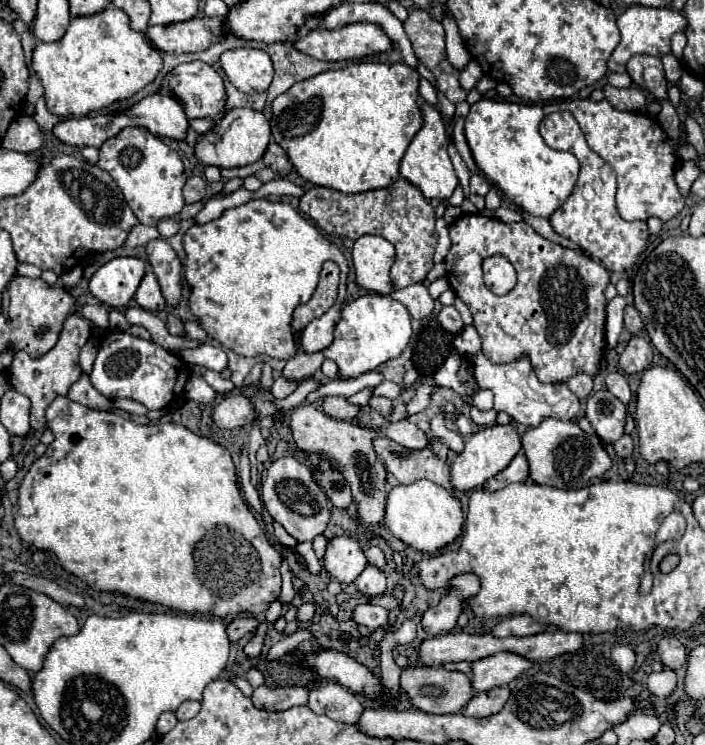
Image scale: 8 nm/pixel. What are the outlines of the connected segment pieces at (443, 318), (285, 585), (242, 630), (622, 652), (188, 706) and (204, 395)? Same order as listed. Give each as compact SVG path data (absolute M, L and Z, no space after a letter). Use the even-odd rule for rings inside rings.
M453 305L443 307L443 309L439 311L439 323L441 323L441 325L443 325L443 329L445 329L445 331L449 331L449 333L459 333L459 331L461 331L461 327L463 327L461 315L457 313L457 309L455 309Z
M283 558L280 567L280 573L282 576L282 587L278 600L283 605L291 604L295 596L295 590L293 589L293 584L292 584L292 577L291 577L292 573L289 569L288 563L285 558Z
M235 617L227 627L227 635L231 641L239 641L247 633L253 633L257 629L257 625L259 625L259 621L255 617Z
M617 645L617 647L613 647L613 651L611 651L611 659L617 663L617 667L621 669L621 671L631 671L633 669L633 665L635 665L635 653L633 653L633 649L631 647L625 647L625 645Z
M185 701L185 703L179 705L179 709L175 711L175 715L177 715L179 721L183 721L183 719L195 717L199 713L199 709L201 709L201 703L199 701Z
M193 375L185 385L185 397L199 403L209 403L215 399L215 391L203 381L203 377Z

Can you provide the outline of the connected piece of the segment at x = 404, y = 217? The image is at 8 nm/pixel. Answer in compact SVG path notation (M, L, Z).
M405 179L395 181L387 189L375 189L355 195L345 195L327 187L313 187L301 197L299 207L329 235L359 239L361 235L369 233L389 239L397 249L397 259L391 267L391 281L395 289L421 283L433 267L433 253L437 245L435 213L421 191Z

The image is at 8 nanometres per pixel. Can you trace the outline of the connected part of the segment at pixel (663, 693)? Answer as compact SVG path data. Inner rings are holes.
M663 669L659 673L653 671L647 679L647 687L655 697L669 697L675 689L675 683L677 683L677 677L675 677L675 671L671 669Z

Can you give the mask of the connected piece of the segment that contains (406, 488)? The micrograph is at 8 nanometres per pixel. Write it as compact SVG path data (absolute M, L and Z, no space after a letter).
M421 479L411 485L397 485L387 495L385 525L397 539L401 539L405 545L413 549L437 553L439 549L451 545L463 533L463 521L465 517L461 501L433 481Z

